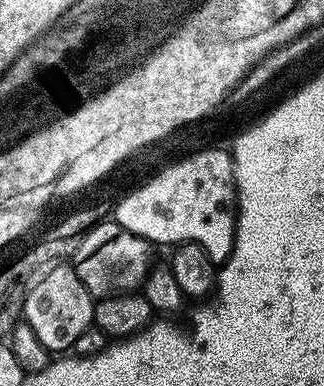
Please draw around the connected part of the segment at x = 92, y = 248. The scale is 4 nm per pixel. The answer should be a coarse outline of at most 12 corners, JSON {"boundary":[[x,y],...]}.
{"boundary":[[117,222],[78,240],[72,266],[91,296],[137,293],[150,241]]}

